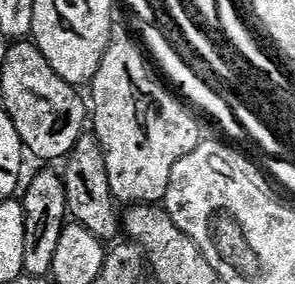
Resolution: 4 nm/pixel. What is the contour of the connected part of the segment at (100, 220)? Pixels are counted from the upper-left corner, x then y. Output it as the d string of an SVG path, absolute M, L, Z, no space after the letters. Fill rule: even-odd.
M85 132L79 136L66 159L66 164L65 174L62 173L61 179L66 190L67 210L70 217L76 223L85 226L99 240L114 241L117 238L116 234L120 233L121 222L118 211L115 212L117 204L109 186L108 168L105 166L103 148L93 132Z

